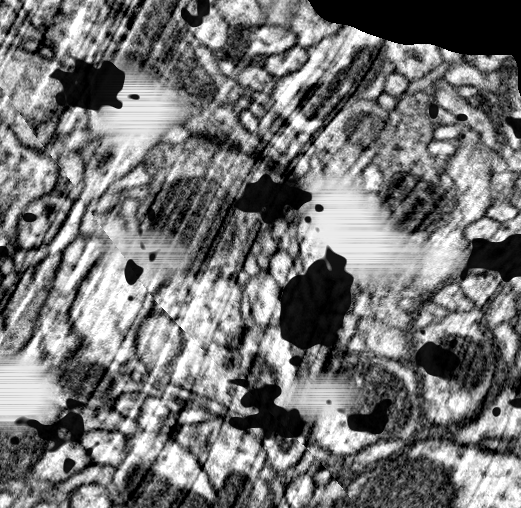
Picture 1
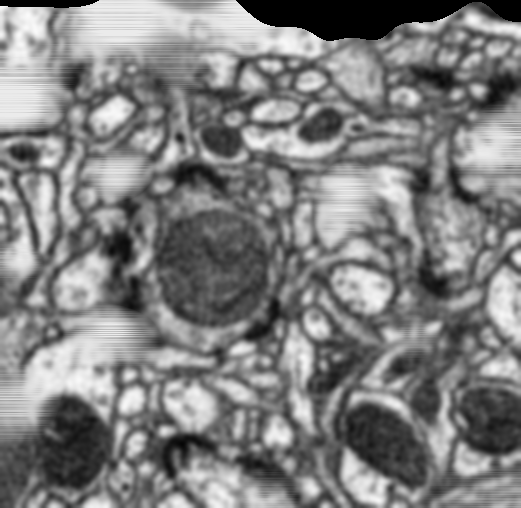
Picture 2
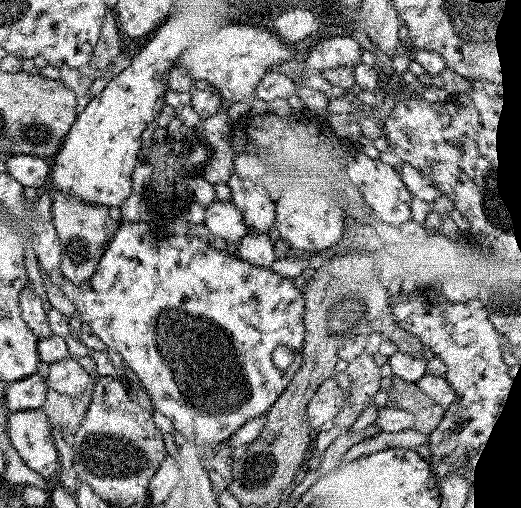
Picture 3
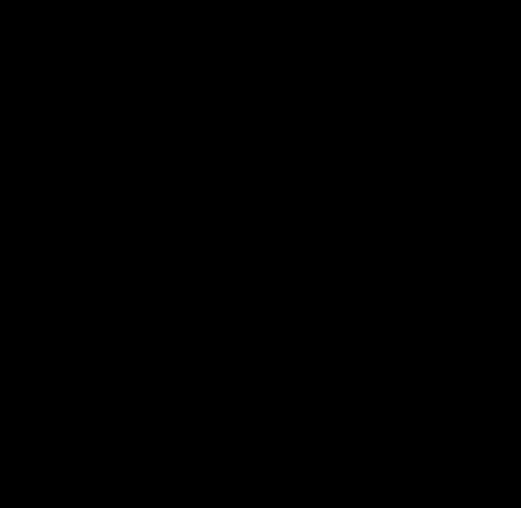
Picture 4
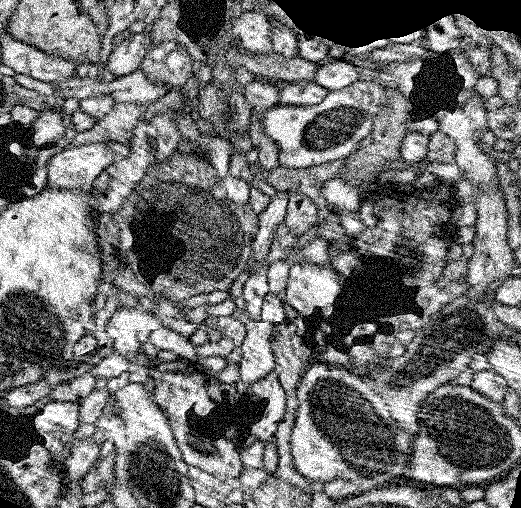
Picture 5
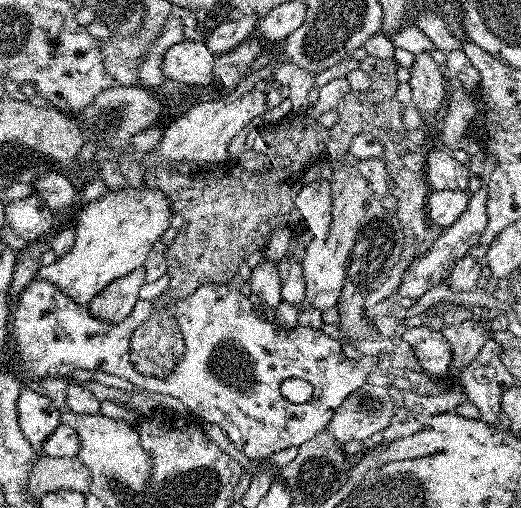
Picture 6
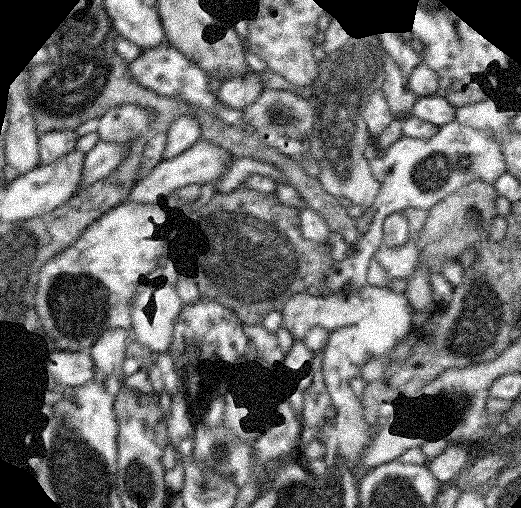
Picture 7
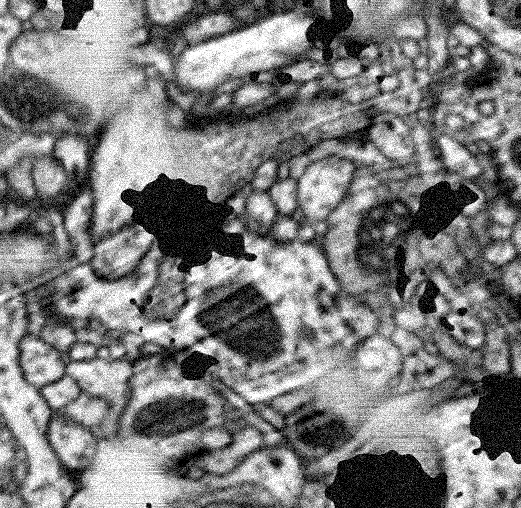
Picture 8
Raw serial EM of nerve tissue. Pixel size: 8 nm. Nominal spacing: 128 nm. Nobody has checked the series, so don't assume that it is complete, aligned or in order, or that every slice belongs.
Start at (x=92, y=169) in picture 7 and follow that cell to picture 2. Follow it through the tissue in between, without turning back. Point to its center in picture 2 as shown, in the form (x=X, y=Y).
(x=37, y=188)

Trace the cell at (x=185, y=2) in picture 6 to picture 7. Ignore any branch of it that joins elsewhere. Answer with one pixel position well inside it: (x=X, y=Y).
(x=421, y=80)

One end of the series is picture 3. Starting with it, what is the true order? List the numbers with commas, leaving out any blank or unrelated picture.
3, 8, 6, 1, 7, 5, 2

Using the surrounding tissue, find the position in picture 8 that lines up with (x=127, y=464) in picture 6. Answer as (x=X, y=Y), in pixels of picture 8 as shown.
(x=129, y=400)

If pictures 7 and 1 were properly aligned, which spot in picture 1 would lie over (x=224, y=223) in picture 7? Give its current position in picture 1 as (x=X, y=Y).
(x=166, y=197)

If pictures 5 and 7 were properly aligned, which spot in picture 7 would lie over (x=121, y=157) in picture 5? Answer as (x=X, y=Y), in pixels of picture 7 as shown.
(x=193, y=185)

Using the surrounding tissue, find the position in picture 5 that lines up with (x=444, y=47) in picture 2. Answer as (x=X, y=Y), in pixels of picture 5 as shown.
(x=480, y=81)

